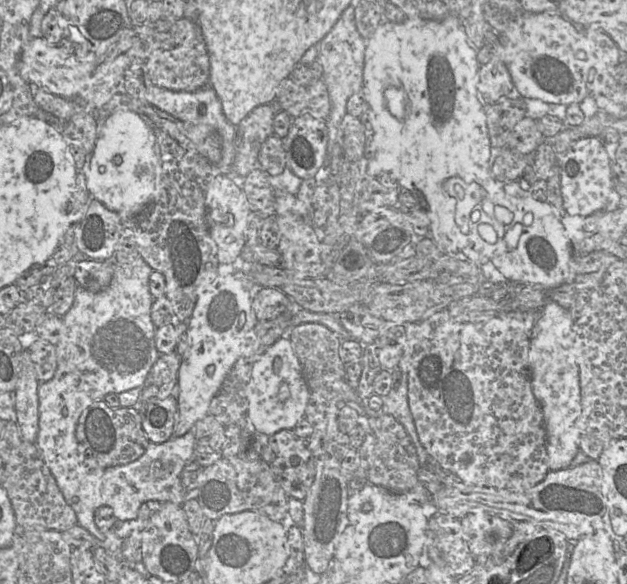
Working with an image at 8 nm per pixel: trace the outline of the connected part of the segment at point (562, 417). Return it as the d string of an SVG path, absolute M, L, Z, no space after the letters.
M548 300L533 327L529 350L531 387L541 409L546 431L548 467L551 471L570 467L579 451L576 420L582 410L579 366L574 348L574 321L570 311Z

